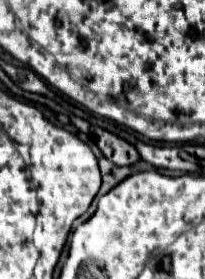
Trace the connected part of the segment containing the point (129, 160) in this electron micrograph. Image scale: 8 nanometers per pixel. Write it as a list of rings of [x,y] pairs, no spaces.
[[[98,129],[94,139],[96,139],[98,149],[104,153],[104,157],[108,157],[116,165],[134,165],[140,159],[134,145],[130,145],[128,141],[120,139],[104,129]]]

